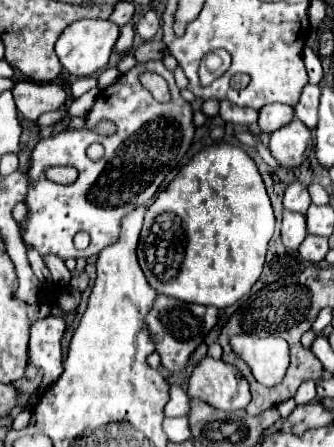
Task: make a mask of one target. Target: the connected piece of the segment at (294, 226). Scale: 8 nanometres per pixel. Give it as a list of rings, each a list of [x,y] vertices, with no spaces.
[[[283,210],[283,224],[281,224],[281,240],[287,248],[297,250],[301,246],[301,242],[307,236],[307,228],[305,228],[305,216],[297,214],[297,212],[289,212]]]

